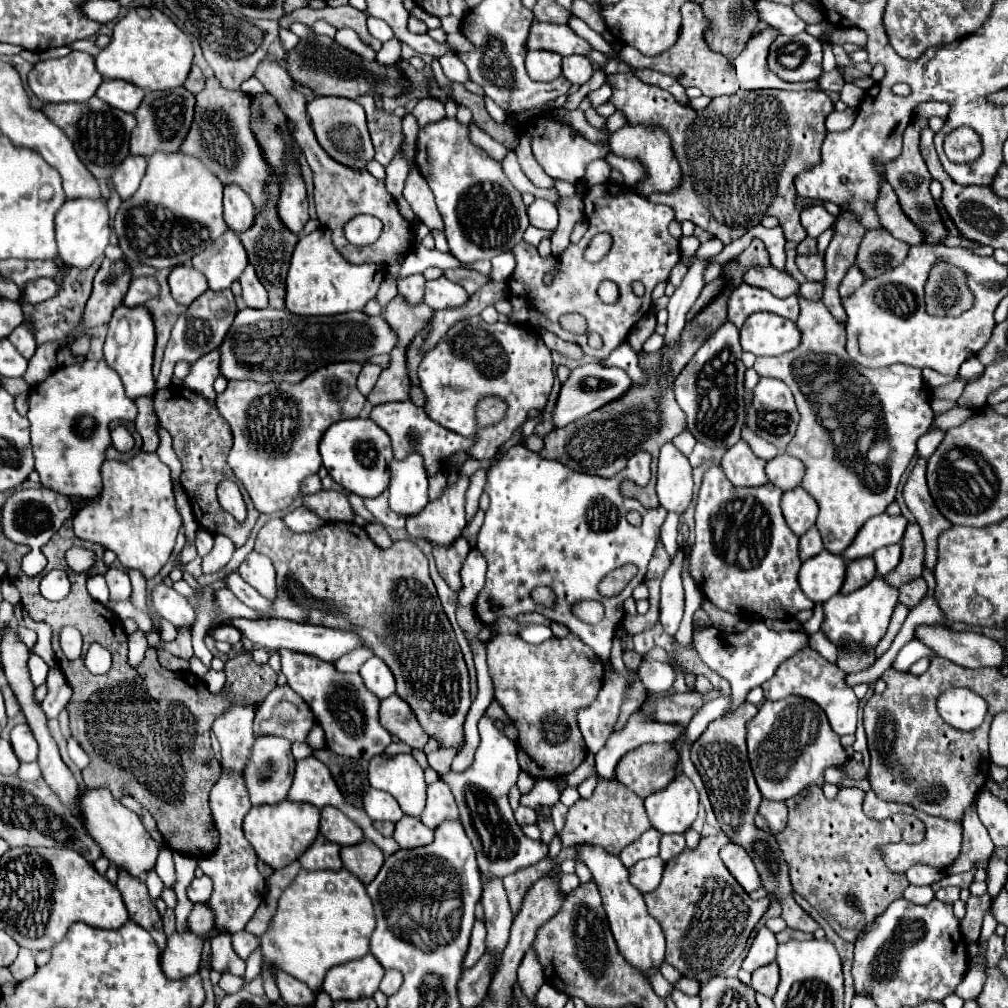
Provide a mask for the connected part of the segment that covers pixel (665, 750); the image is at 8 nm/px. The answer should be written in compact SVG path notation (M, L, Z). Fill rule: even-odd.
M646 743L620 759L616 779L646 799L672 781L676 761L678 751L672 743Z

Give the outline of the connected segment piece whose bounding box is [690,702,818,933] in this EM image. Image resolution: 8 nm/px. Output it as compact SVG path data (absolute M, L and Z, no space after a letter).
M744 702L732 715L724 715L724 717L712 721L690 749L692 763L696 765L702 781L708 789L710 803L712 803L712 809L716 813L716 819L722 827L722 831L730 837L732 843L746 847L746 851L750 853L750 857L756 863L756 869L762 877L762 887L768 891L770 897L774 897L782 903L782 919L792 929L800 929L804 933L814 933L818 929L818 923L804 909L800 909L800 905L792 899L788 865L782 857L782 851L780 851L776 839L754 827L754 815L758 811L762 795L756 787L756 781L754 781L754 775L752 775L750 763L748 763L746 723L756 713L758 713L756 705Z

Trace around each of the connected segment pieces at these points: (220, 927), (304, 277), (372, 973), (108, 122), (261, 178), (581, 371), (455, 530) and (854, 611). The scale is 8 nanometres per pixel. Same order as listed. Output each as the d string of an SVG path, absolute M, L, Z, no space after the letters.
M222 771L222 777L210 793L210 807L220 833L220 843L212 855L198 859L198 867L214 883L214 891L206 901L208 909L214 913L214 929L220 933L236 933L246 927L246 921L250 921L264 899L264 877L256 869L258 857L242 831L244 815L252 809L242 775Z
M320 227L310 235L300 237L288 277L286 277L286 311L294 315L338 315L346 311L358 311L364 309L364 305L376 295L384 271L380 265L350 265L344 261L344 257L334 251L330 229Z
M368 953L350 963L332 967L324 977L322 989L332 997L332 1001L372 997L382 977L384 967L376 961L374 955Z
M92 97L86 103L50 103L42 111L66 133L78 151L78 157L96 179L112 177L114 169L128 157L128 139L136 125L136 117L132 113L114 109L98 97Z
M216 77L206 81L206 89L196 95L196 115L182 153L198 157L224 185L240 185L260 209L266 203L264 185L270 181L270 165L262 159L262 151L250 131L250 97L244 91L226 91Z
M588 363L588 365L580 365L576 367L568 381L562 385L556 409L552 413L554 417L554 427L566 427L568 423L608 405L610 401L616 401L618 397L624 397L624 393L632 387L632 379L626 375L626 371L618 369L618 367L604 367L600 363Z
M460 475L458 483L444 489L444 495L430 501L428 507L414 517L406 518L406 529L411 537L424 539L432 545L452 545L466 527L464 495L470 479Z
M876 575L866 587L850 595L834 595L824 603L824 623L822 631L836 645L870 645L876 647L884 637L894 607L898 605L898 589L886 585L886 579Z

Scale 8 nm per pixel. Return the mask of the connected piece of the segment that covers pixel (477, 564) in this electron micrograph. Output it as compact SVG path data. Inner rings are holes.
M472 549L462 567L462 591L458 593L458 607L474 607L474 601L482 591L484 579L486 579L486 561L478 553L478 549Z

